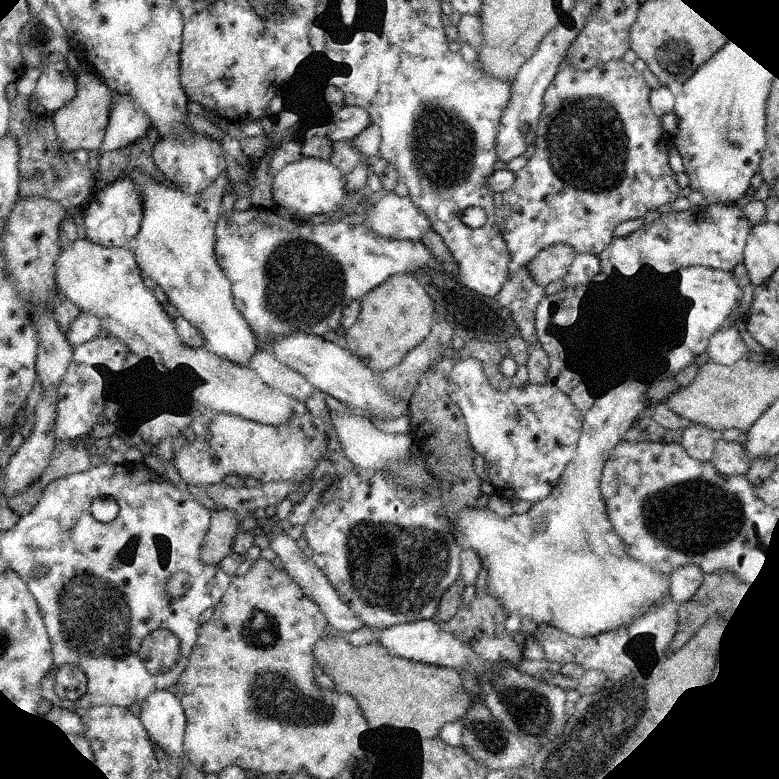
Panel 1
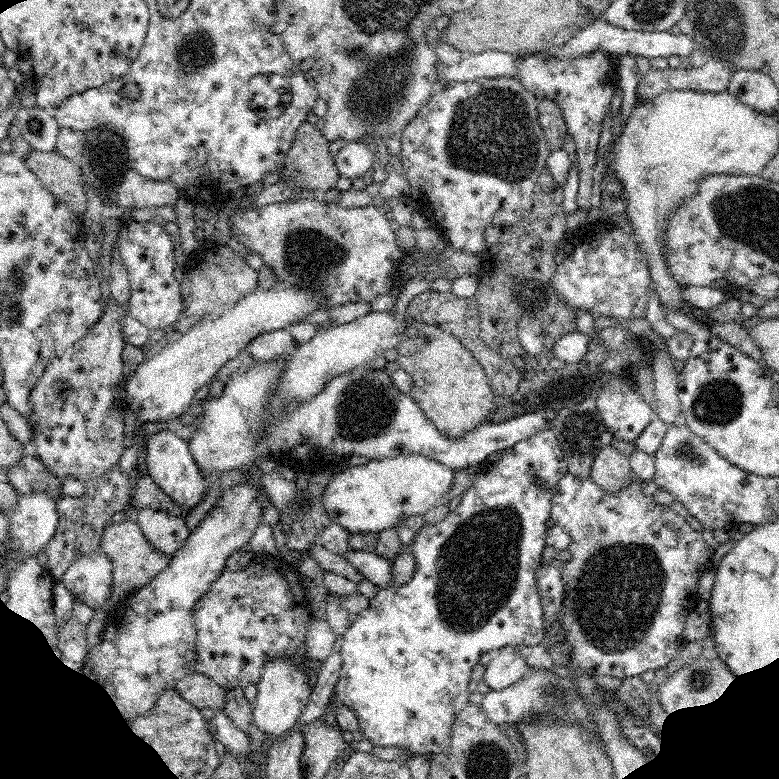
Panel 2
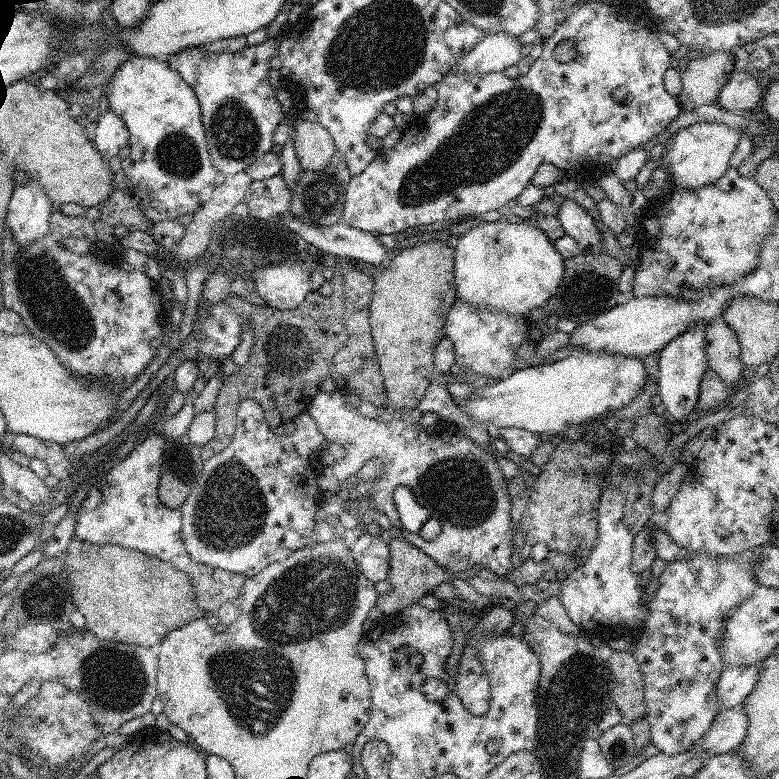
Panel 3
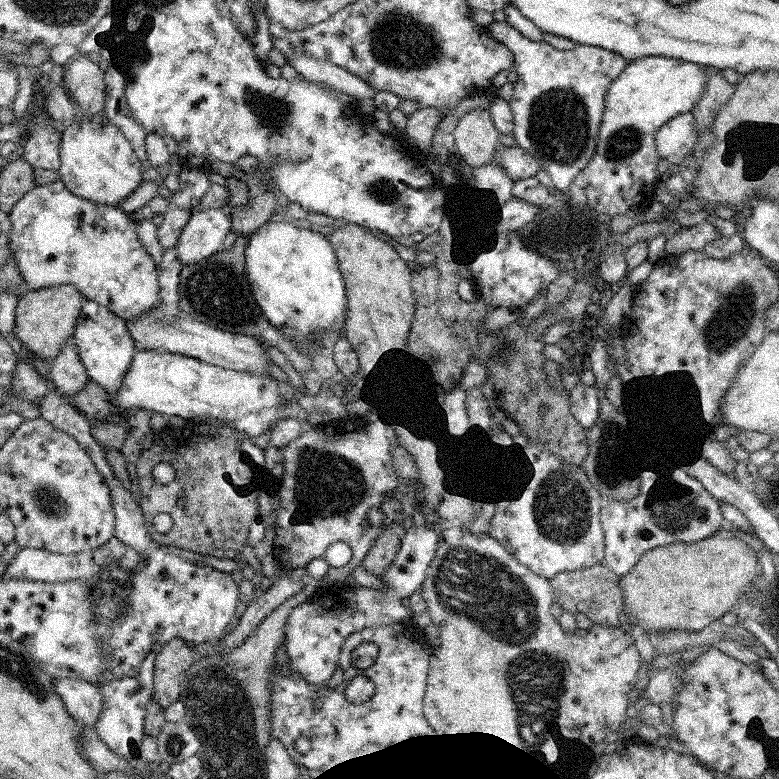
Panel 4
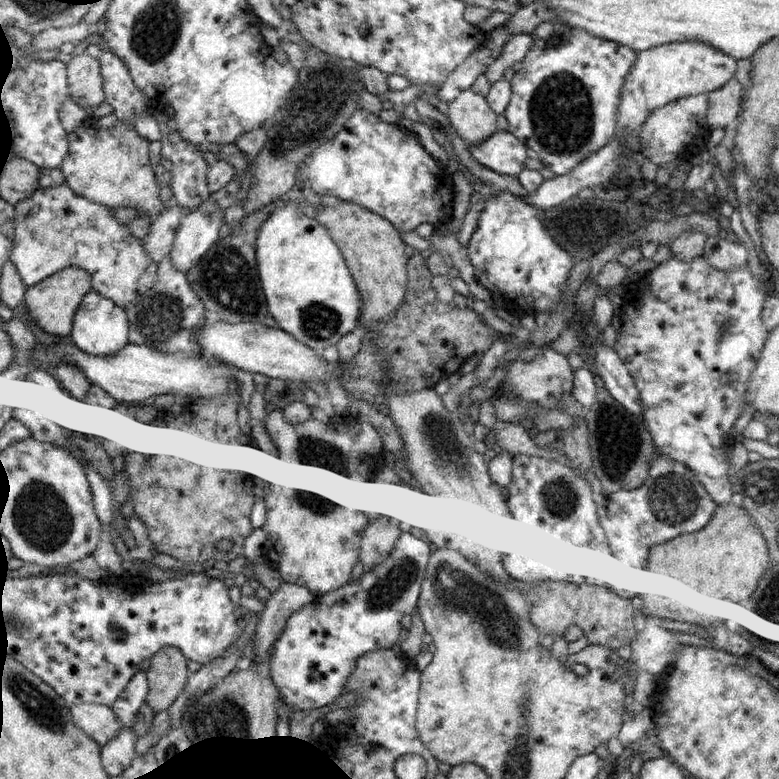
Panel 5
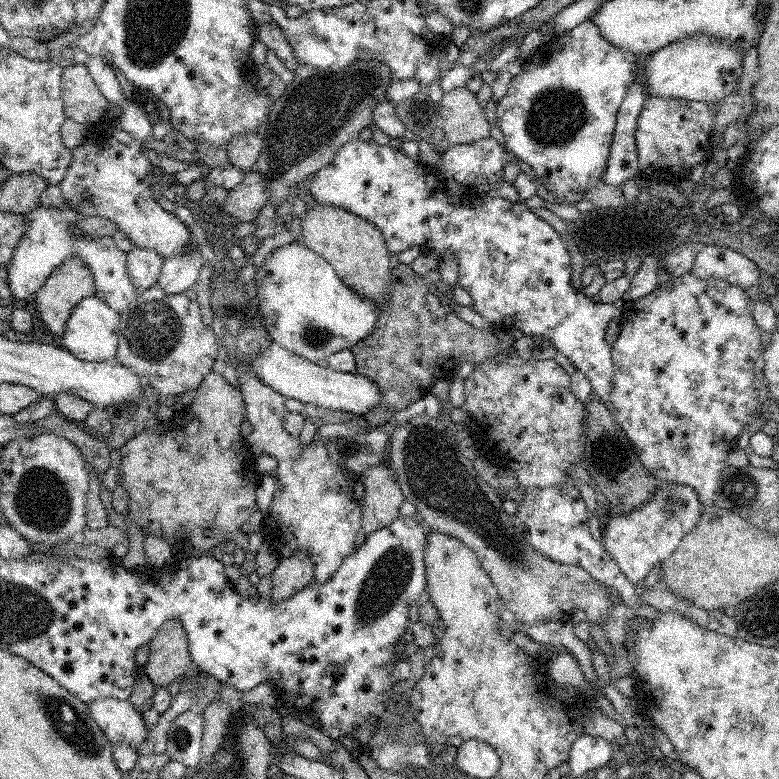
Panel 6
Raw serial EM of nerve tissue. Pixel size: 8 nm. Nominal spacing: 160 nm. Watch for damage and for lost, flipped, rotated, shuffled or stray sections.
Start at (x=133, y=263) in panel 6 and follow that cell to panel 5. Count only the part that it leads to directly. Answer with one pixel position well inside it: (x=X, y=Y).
(x=157, y=243)

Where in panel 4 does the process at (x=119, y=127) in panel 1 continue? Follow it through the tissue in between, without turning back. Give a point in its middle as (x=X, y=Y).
(x=68, y=375)

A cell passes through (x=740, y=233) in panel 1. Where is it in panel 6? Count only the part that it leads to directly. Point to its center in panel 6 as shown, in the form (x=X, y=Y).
(x=559, y=116)

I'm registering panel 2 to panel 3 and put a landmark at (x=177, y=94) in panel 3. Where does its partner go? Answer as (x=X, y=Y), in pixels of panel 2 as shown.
(x=756, y=457)

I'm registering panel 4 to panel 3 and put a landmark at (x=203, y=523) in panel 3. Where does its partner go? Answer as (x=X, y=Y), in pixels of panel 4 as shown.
(x=593, y=520)

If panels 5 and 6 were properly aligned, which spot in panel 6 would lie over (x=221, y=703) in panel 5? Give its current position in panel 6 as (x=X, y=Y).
(x=225, y=689)

